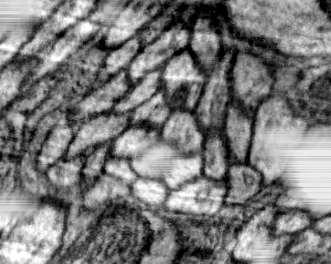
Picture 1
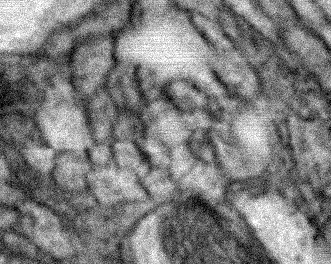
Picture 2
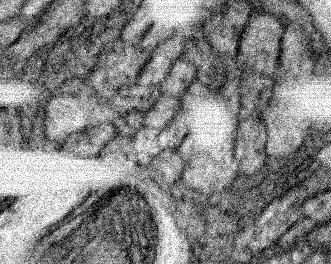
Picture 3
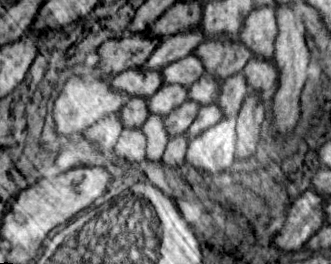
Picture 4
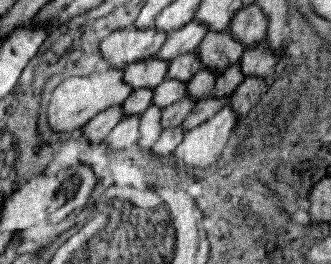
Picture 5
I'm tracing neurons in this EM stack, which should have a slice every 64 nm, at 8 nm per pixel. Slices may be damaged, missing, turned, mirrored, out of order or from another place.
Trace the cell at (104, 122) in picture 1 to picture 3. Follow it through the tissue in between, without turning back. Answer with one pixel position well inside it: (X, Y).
(134, 98)

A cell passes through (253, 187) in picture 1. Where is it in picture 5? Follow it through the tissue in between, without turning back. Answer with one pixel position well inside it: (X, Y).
(246, 97)

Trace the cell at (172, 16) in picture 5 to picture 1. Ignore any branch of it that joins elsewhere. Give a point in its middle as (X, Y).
(156, 55)

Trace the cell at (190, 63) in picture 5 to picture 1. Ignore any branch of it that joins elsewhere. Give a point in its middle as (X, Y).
(155, 111)

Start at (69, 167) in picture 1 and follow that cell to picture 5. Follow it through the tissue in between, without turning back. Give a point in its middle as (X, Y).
(107, 120)

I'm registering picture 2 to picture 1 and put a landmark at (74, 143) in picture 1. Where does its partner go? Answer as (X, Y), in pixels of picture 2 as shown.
(238, 144)

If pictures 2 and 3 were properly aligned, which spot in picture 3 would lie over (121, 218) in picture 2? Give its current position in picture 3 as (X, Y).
(191, 220)

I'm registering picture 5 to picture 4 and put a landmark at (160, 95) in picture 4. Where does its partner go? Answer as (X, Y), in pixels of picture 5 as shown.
(154, 98)

